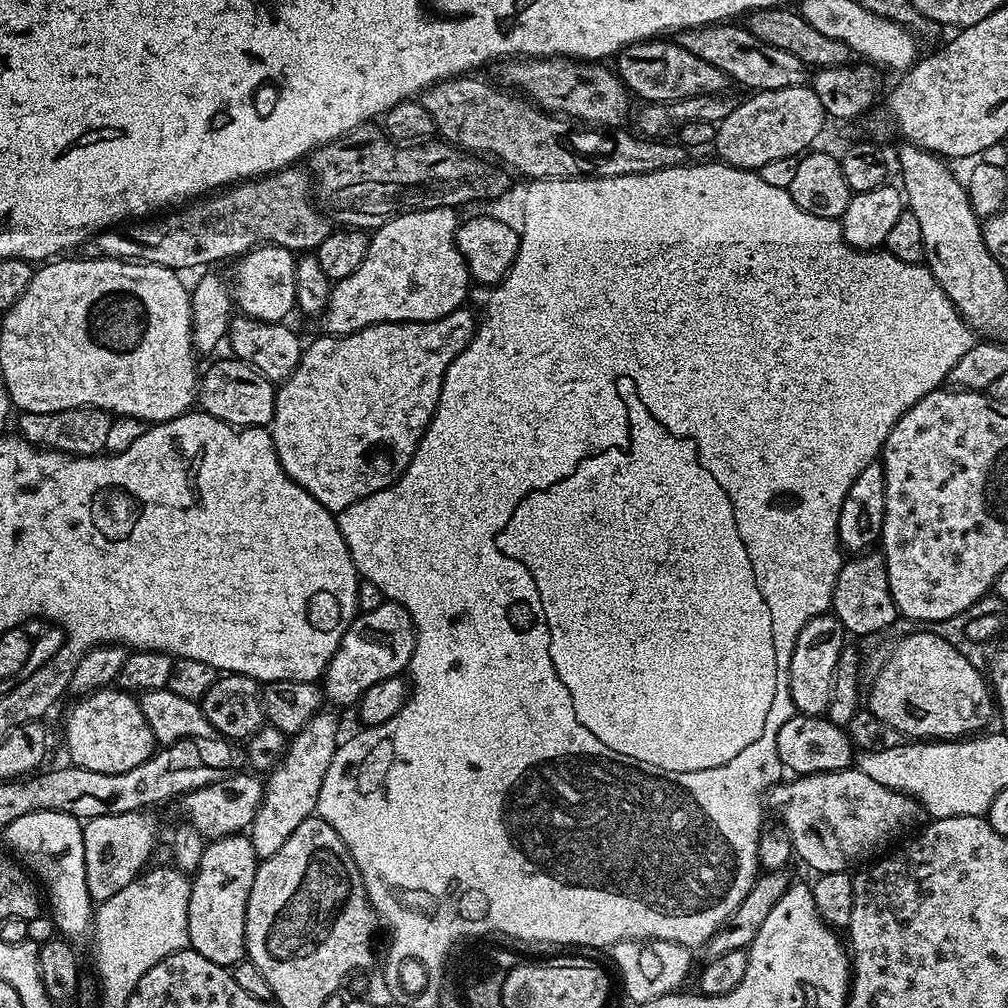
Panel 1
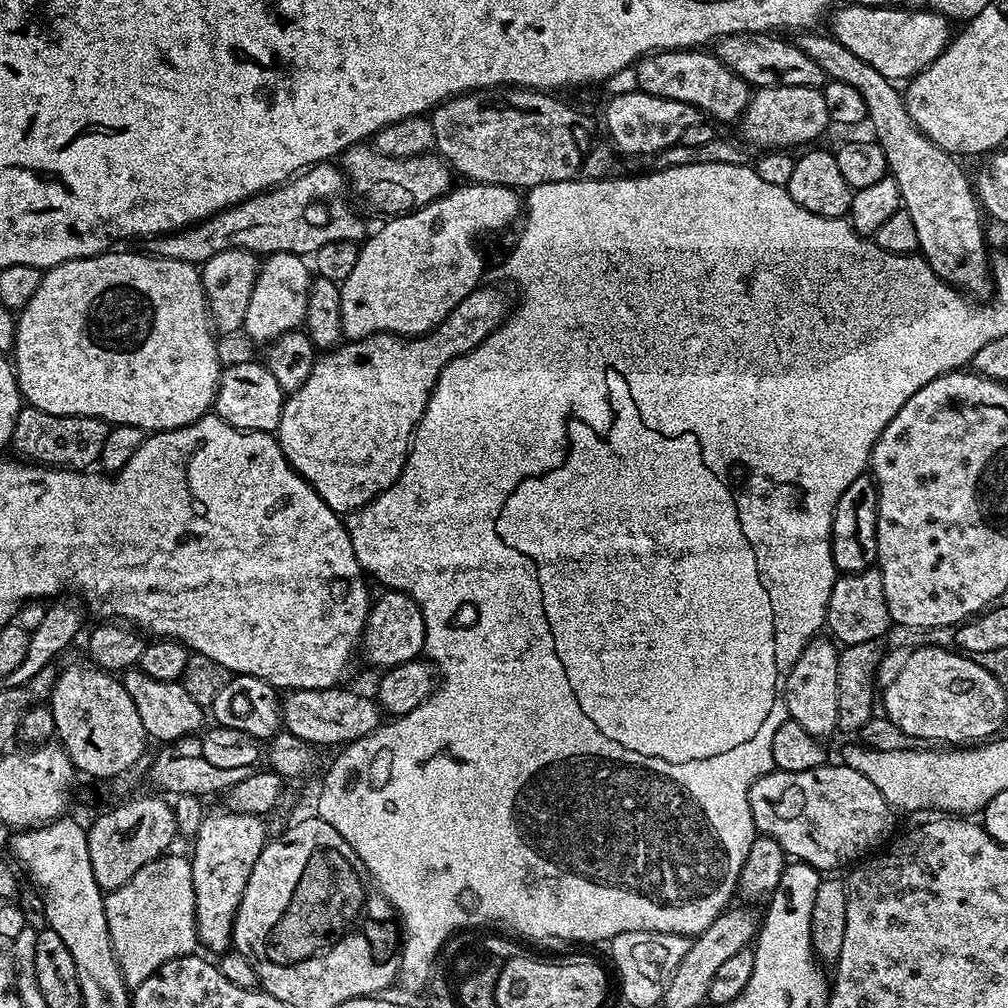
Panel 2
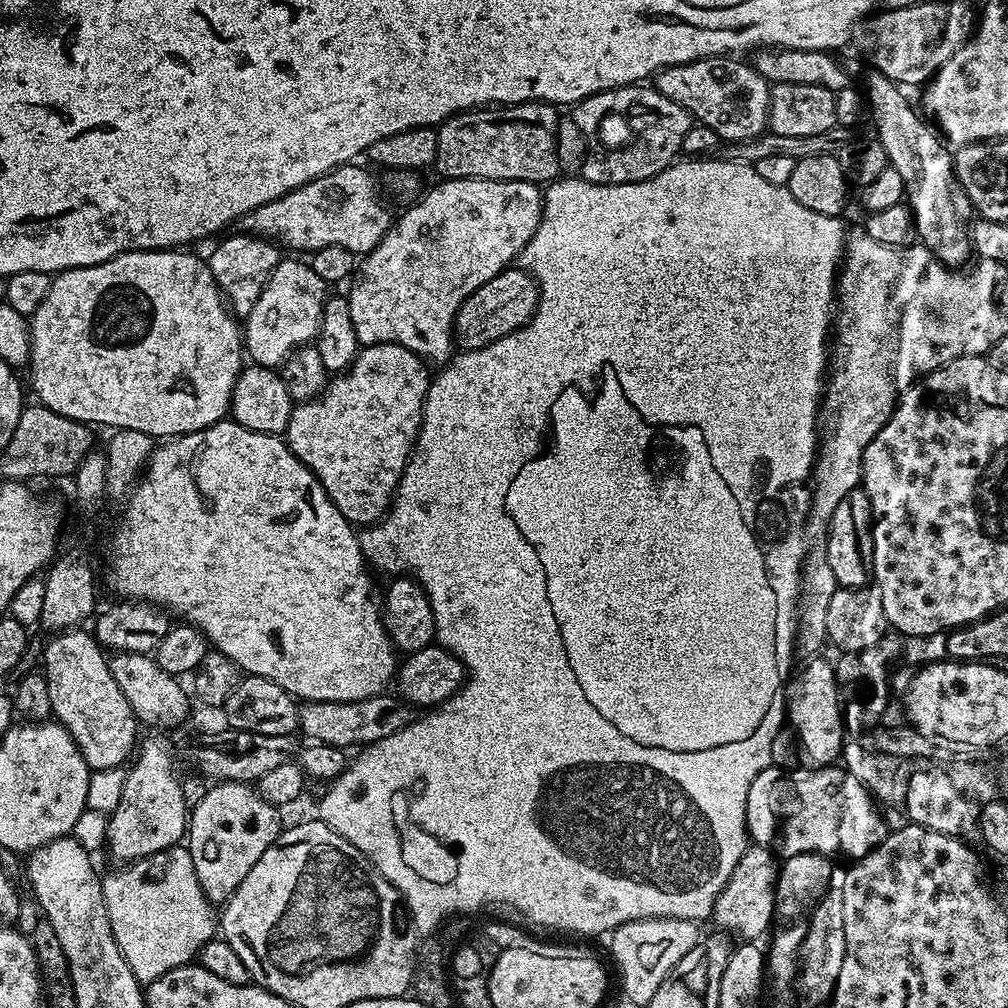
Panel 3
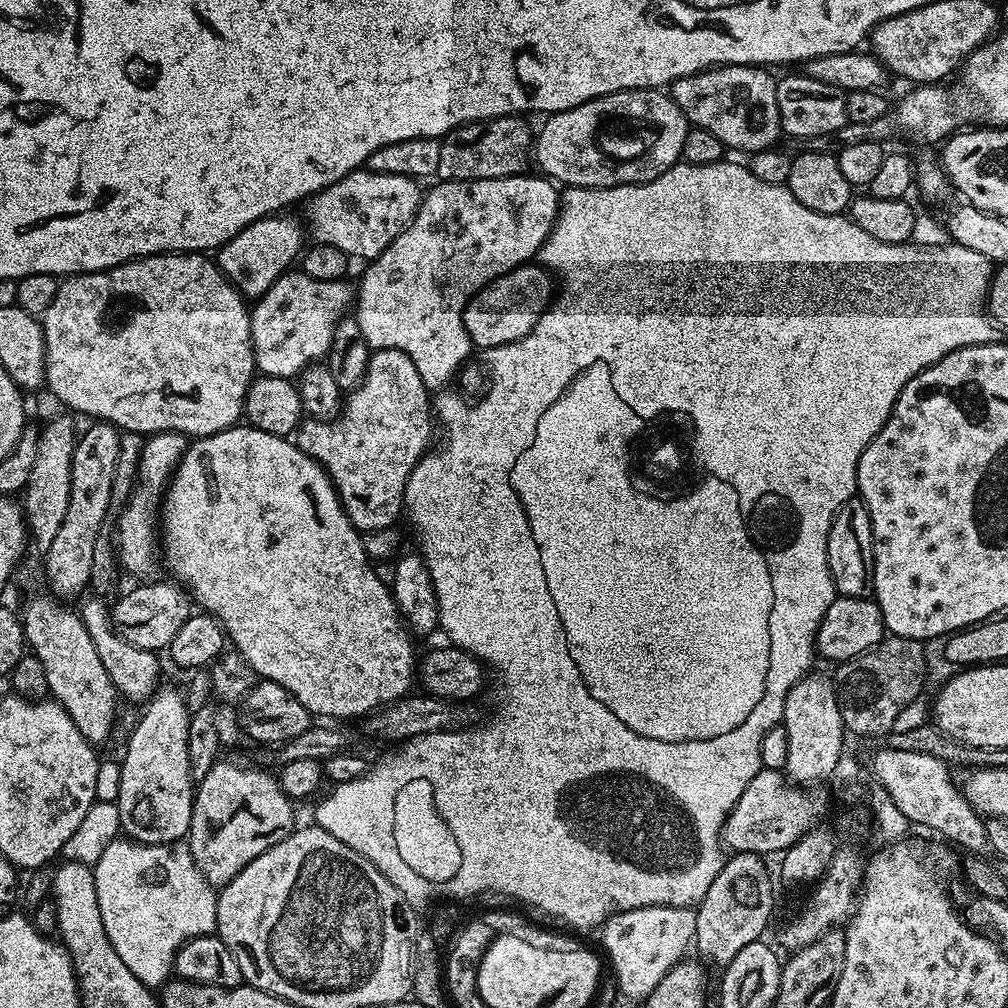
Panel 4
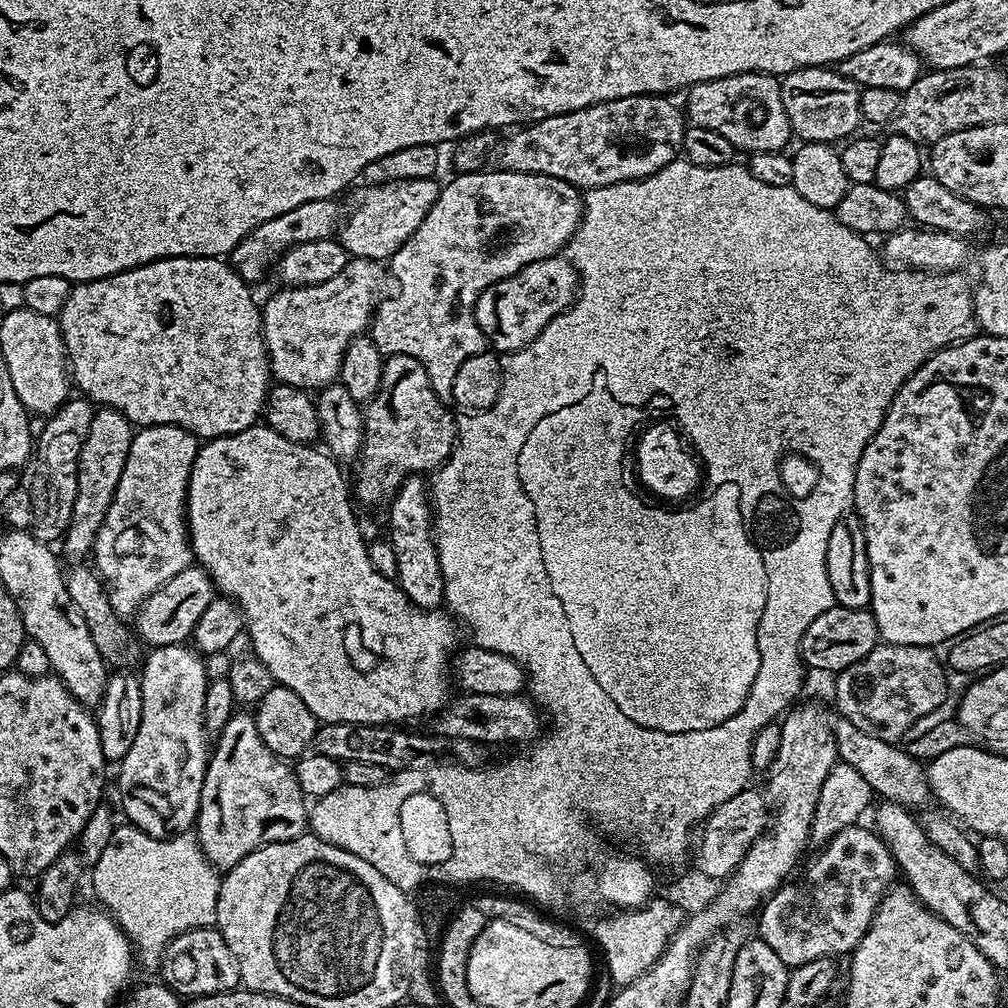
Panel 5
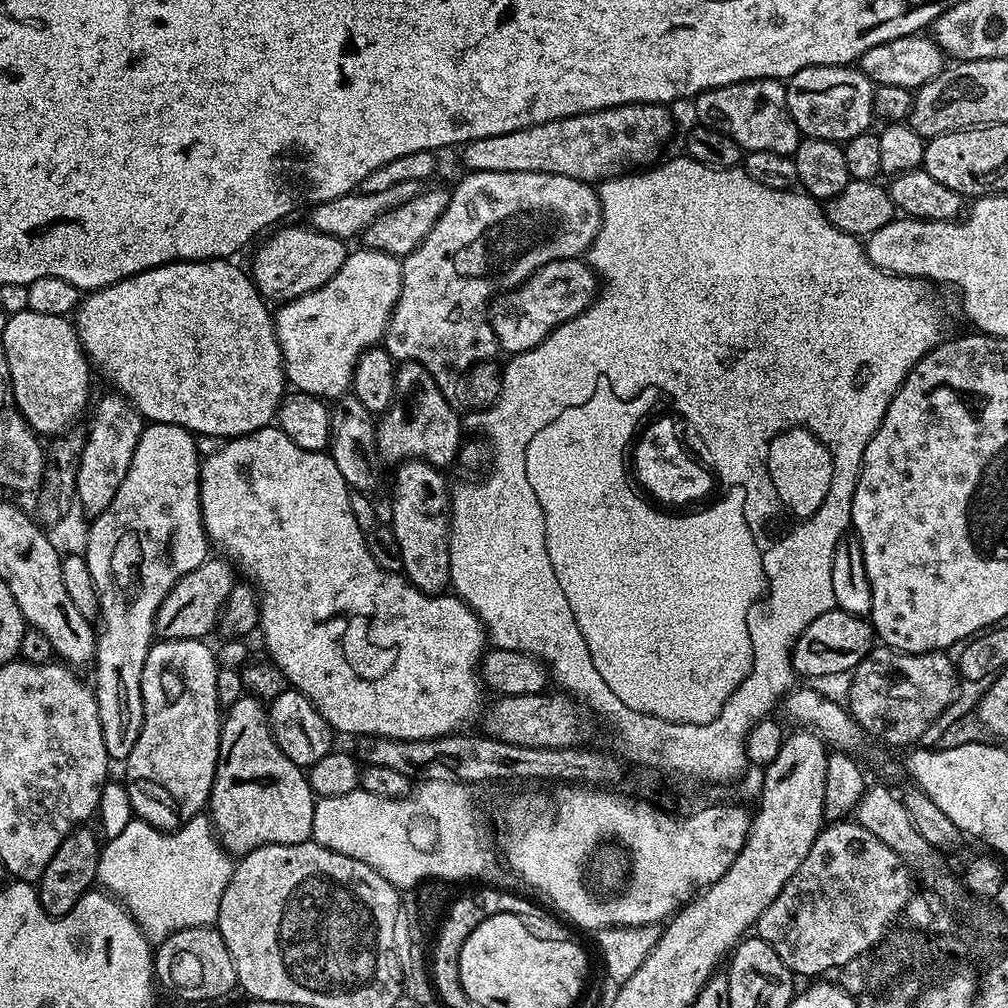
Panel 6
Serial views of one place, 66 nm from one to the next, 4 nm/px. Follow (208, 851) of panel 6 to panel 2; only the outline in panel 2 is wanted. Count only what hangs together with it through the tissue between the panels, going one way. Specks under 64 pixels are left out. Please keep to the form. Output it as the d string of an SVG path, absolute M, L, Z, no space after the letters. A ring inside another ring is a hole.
M165 854L142 866L134 878L125 885L109 891L104 898L106 910L106 926L112 939L112 949L120 970L124 974L124 983L129 989L138 987L150 974L158 970L166 962L179 956L190 956L197 951L196 939L196 907L194 906L194 878L192 877L192 861L187 855L172 856Z

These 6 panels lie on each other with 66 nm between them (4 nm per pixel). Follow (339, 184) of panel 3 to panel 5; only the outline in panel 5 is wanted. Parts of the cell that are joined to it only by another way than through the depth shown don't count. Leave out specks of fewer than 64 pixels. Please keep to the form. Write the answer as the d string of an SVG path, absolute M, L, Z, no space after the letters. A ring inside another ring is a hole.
M414 178L385 184L369 184L361 187L348 217L343 217L338 228L340 245L346 249L349 257L357 260L391 261L396 251L404 245L406 238L422 226L430 206L438 202L441 181L436 178Z

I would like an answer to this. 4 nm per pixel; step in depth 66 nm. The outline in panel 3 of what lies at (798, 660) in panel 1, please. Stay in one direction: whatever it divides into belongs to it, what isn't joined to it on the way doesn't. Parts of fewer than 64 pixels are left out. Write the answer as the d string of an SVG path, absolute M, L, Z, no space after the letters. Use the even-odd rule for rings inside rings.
M812 658L799 665L798 671L786 684L786 720L798 741L798 748L804 751L809 765L832 766L845 751L841 696L836 682L836 669L833 661ZM809 663L809 664L808 664ZM804 664L804 665L802 665ZM801 667L801 668L800 668ZM800 672L800 673L799 673ZM844 748L844 749L843 749Z

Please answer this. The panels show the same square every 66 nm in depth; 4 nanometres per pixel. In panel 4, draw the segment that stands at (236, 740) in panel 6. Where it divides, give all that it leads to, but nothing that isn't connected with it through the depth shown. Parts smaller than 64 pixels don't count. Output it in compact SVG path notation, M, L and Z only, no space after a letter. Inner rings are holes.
M221 759L219 762L215 763L206 778L195 785L192 798L192 817L190 818L190 826L188 827L188 834L186 837L186 843L192 855L192 860L196 863L196 868L206 878L206 882L213 886L228 884L241 870L246 866L250 866L250 862L254 862L254 858L258 858L258 854L262 854L270 846L274 846L278 842L285 840L298 824L298 821L296 821L296 812L292 809L295 808L293 801L289 800L287 794L282 790L279 779L277 779L273 773L271 776L270 773L263 772L260 768L247 768L246 765L235 764L232 760L223 760L224 759Z

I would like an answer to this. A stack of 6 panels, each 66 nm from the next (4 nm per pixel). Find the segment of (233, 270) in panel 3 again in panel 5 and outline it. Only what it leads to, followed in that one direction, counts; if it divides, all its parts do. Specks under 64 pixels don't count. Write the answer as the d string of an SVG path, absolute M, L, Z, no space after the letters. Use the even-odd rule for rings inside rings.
M335 199L315 200L306 202L294 210L286 210L286 214L278 214L270 218L270 222L262 222L234 250L230 253L232 269L245 280L249 286L256 286L256 283L267 274L273 271L274 265L279 261L288 249L298 246L302 242L314 242L315 240L326 240L335 237L338 232L338 216L336 220Z

